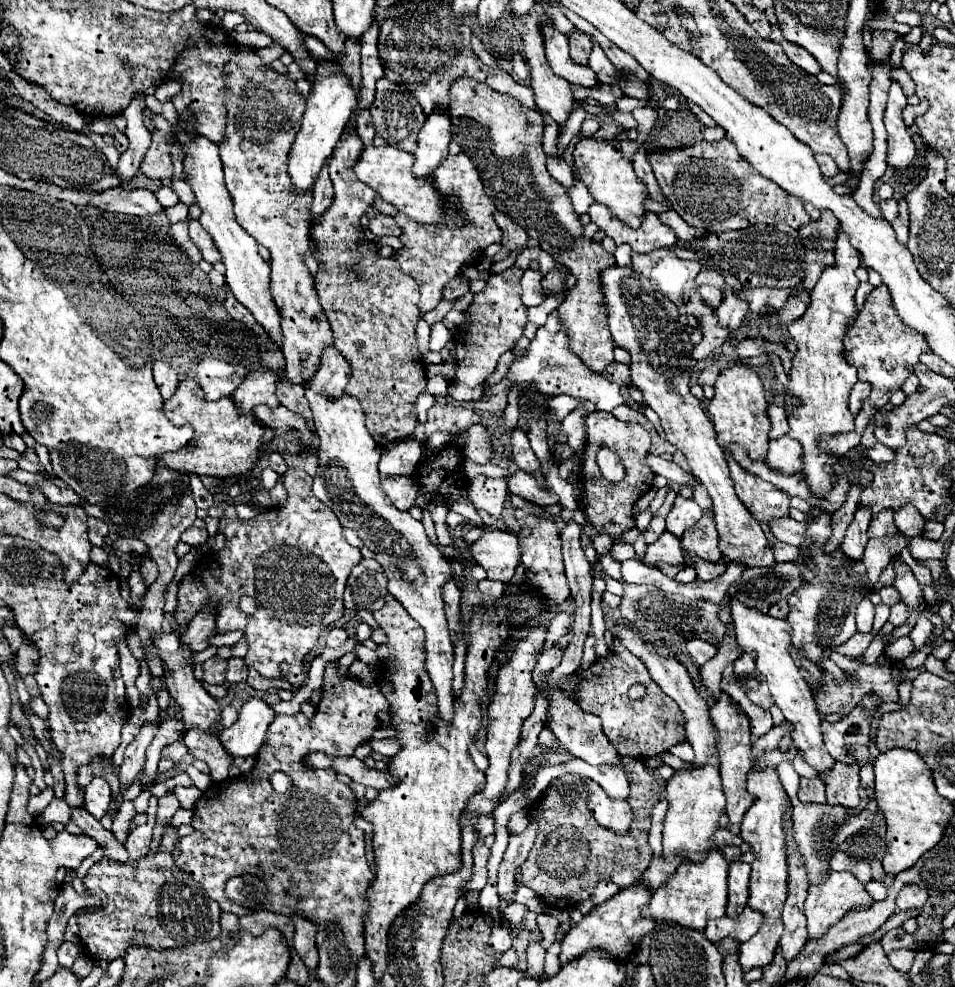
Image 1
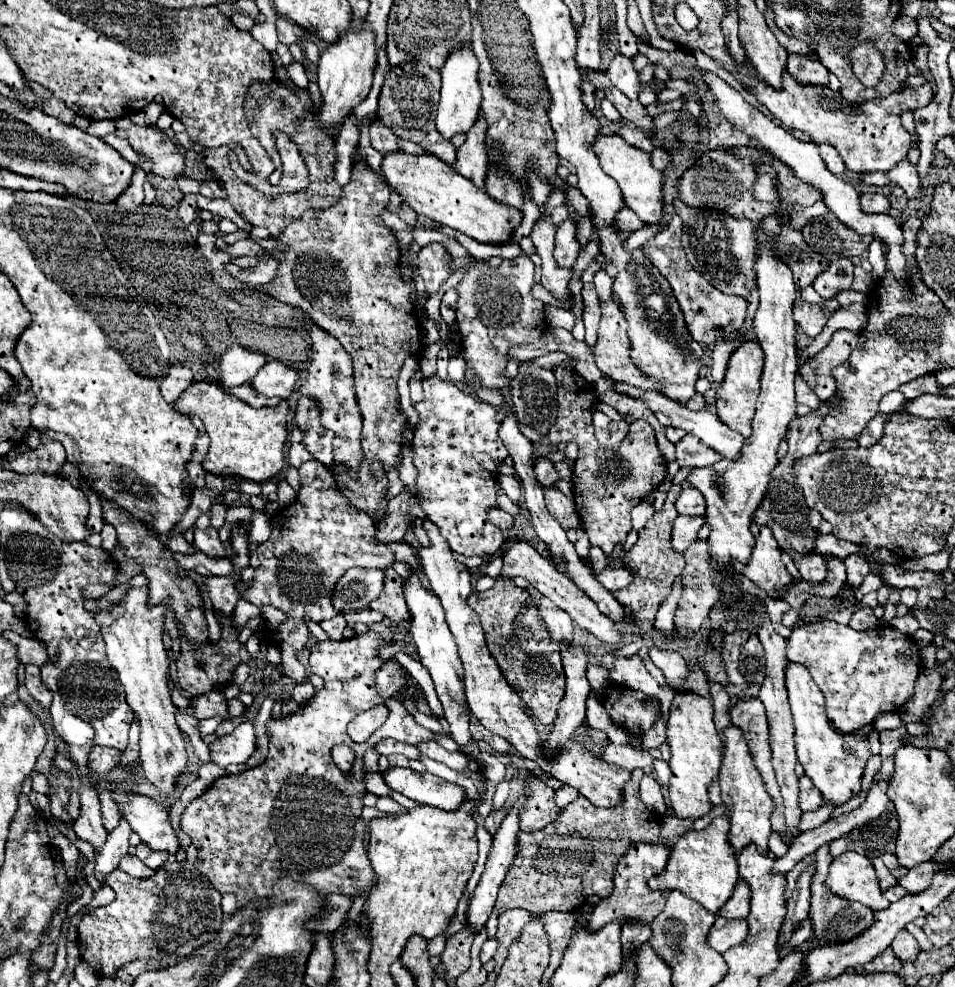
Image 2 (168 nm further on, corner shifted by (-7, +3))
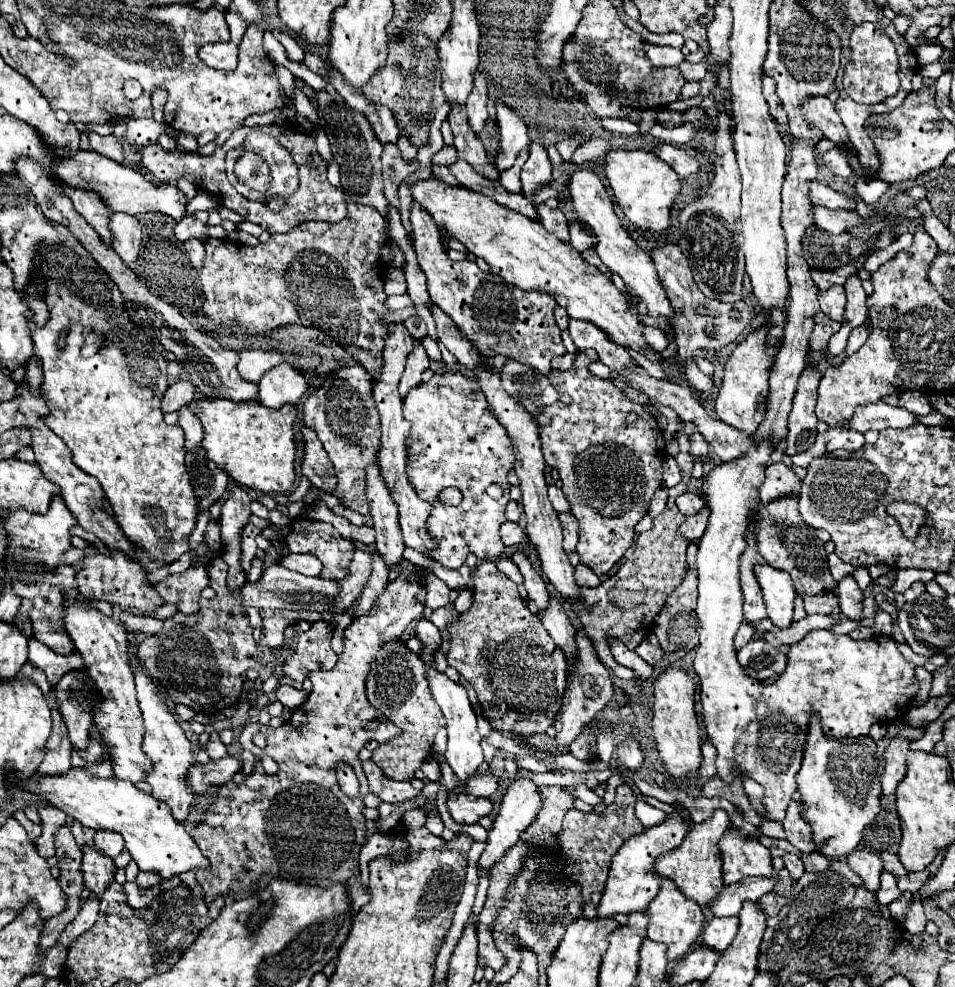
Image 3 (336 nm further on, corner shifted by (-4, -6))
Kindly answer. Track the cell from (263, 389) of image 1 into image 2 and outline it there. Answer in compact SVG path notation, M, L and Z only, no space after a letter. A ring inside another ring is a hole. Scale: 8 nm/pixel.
M271 359L255 375L253 387L255 387L255 391L263 393L265 397L287 399L293 393L297 381L299 381L299 373L295 369L291 369L289 365L283 365L281 361Z

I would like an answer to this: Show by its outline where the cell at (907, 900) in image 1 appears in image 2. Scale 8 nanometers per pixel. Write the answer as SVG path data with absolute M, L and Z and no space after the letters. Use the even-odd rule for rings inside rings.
M931 861L911 867L909 873L905 877L899 877L899 885L905 887L909 893L921 893L931 885L935 873L935 865L931 865Z

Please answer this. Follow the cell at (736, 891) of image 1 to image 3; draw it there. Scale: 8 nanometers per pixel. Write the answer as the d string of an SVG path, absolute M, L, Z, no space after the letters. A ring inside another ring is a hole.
M722 916L722 918L712 918L702 934L702 944L712 946L712 950L724 952L734 936L736 936L736 926L738 926L738 916Z

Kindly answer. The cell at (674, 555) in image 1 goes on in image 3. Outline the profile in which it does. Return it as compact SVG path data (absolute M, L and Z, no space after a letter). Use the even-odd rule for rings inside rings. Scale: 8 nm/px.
M704 506L704 508L700 510L700 514L686 518L686 522L680 526L680 534L682 534L688 542L696 542L696 540L704 534L704 530L706 530L706 520L708 520L708 508Z

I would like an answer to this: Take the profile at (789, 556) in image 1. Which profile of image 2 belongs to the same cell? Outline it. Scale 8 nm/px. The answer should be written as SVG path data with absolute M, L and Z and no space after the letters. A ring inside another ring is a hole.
M809 555L809 557L801 557L795 561L801 577L805 581L811 581L811 583L821 583L825 581L825 575L827 575L827 567L825 567L825 561L821 555Z

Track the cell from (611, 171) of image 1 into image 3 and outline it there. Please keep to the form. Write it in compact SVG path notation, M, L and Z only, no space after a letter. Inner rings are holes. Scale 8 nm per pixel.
M616 150L606 156L604 168L618 206L634 226L642 230L656 230L656 232L662 232L670 226L670 208L674 196L680 190L680 178L668 164L652 156L652 152Z

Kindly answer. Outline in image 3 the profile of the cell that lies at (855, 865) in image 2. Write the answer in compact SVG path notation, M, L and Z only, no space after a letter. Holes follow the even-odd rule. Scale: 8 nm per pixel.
M855 850L847 858L847 864L862 878L868 892L876 894L880 890L880 872L883 865L877 854L868 850Z

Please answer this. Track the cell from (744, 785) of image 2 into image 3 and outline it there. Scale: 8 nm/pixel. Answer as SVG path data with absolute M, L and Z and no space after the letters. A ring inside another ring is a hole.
M730 826L730 830L720 838L718 850L726 886L746 876L770 878L774 874L770 850L762 846L754 836L742 834L736 826Z

